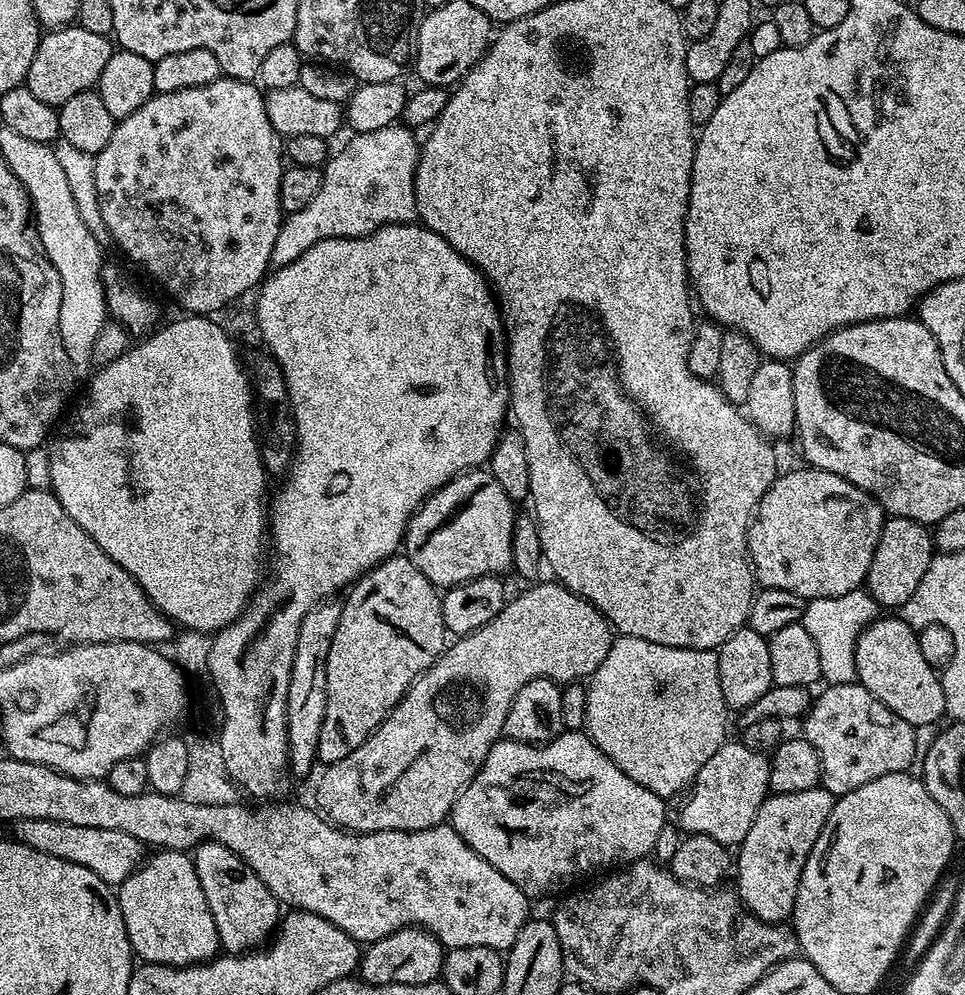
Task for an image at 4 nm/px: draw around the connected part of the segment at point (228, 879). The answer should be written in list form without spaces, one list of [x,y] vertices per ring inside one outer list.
[[[205,840],[196,845],[192,864],[196,867],[198,882],[202,882],[202,894],[206,894],[206,906],[214,914],[214,926],[218,926],[221,949],[228,954],[243,954],[265,943],[277,931],[282,919],[282,905],[266,890],[262,878],[217,840]]]

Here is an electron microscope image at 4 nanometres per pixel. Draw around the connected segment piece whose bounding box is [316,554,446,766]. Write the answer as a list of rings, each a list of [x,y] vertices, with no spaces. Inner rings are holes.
[[[397,554],[388,560],[383,560],[381,564],[365,572],[355,584],[347,589],[346,595],[343,597],[345,600],[342,600],[340,604],[338,630],[334,630],[334,642],[330,642],[330,654],[326,658],[326,714],[322,718],[322,732],[318,734],[318,750],[316,751],[317,761],[321,765],[327,766],[338,762],[342,758],[346,758],[346,754],[358,750],[358,746],[362,746],[362,742],[366,742],[366,738],[370,738],[370,734],[384,721],[384,717],[388,715],[391,708],[408,693],[409,686],[444,653],[446,629],[442,618],[440,597],[441,593],[436,585],[432,584],[426,578],[426,574],[422,574],[422,570],[418,570],[418,566],[414,566],[414,562],[410,562],[407,555],[404,554]]]

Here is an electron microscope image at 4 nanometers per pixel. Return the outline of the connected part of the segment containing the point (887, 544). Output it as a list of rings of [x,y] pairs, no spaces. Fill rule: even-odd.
[[[888,516],[870,562],[866,591],[876,599],[881,609],[903,609],[910,594],[918,590],[918,582],[922,582],[922,574],[926,574],[926,566],[930,566],[933,555],[934,545],[929,525],[901,516]]]

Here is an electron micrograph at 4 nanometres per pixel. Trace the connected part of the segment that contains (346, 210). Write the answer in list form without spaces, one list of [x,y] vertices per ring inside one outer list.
[[[397,122],[382,130],[357,132],[345,148],[331,153],[322,168],[322,186],[302,210],[281,219],[272,251],[273,269],[302,258],[314,242],[326,238],[368,236],[387,224],[411,224],[417,219],[414,178],[420,161],[420,144],[412,128]]]

